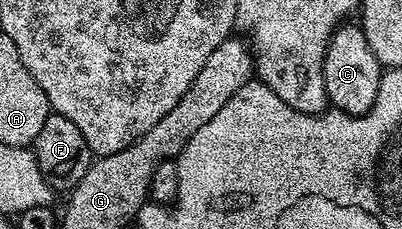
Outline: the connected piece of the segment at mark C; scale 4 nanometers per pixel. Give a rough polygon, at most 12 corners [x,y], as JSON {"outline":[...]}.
{"outline":[[358,23],[336,28],[323,59],[331,108],[364,116],[384,74]]}

